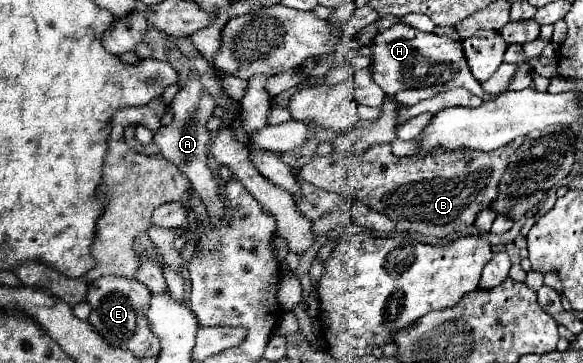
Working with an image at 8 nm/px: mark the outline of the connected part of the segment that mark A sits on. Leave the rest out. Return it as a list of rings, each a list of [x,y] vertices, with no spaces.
[[[190,72],[188,74],[188,84],[184,84],[182,90],[172,100],[172,110],[174,110],[172,124],[170,126],[160,126],[154,132],[154,142],[158,144],[162,156],[166,160],[170,160],[172,164],[176,164],[178,170],[182,174],[186,174],[186,178],[192,182],[192,188],[194,188],[196,196],[202,200],[208,216],[214,218],[214,220],[224,220],[226,218],[226,204],[224,204],[224,198],[220,196],[218,178],[214,176],[214,172],[208,166],[210,134],[208,134],[208,128],[206,128],[206,122],[212,116],[214,108],[216,108],[216,102],[208,94],[208,90],[202,86],[200,76],[196,72]]]

